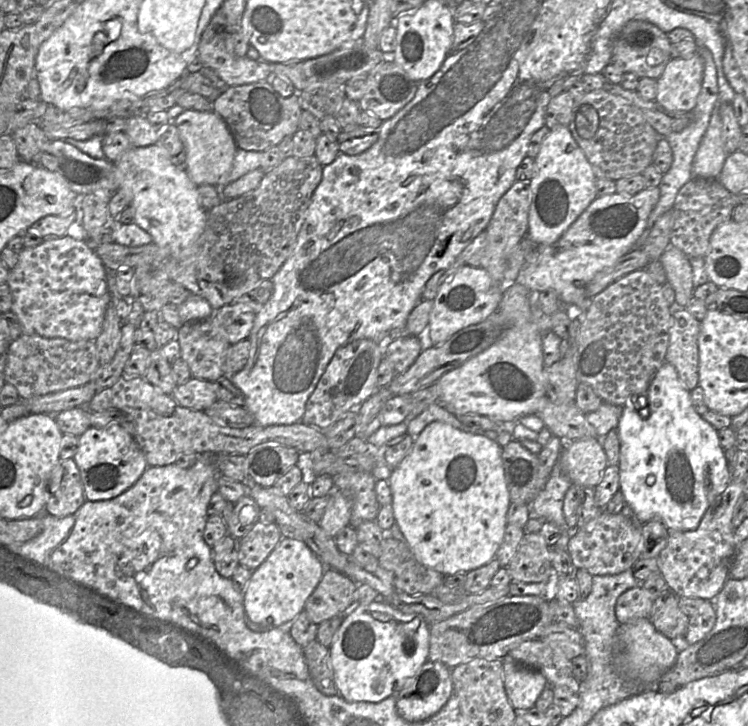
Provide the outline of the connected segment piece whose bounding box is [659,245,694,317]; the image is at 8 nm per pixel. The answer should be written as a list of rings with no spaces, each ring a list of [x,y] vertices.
[[[669,246],[659,259],[665,269],[667,281],[675,292],[672,314],[683,309],[693,297],[693,278],[690,258],[674,246]]]

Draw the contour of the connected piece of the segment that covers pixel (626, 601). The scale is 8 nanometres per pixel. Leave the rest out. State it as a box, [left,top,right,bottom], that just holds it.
[615,585,653,625]

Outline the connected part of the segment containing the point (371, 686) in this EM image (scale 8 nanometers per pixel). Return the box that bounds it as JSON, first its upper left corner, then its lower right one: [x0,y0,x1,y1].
[329,599,429,703]

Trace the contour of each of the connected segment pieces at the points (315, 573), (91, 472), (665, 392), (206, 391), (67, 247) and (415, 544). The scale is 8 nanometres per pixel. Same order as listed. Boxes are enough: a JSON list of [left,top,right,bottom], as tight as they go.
[[243,537,326,631],[73,423,148,501],[616,362,731,531],[171,377,218,412],[7,236,110,341],[388,421,510,576]]

